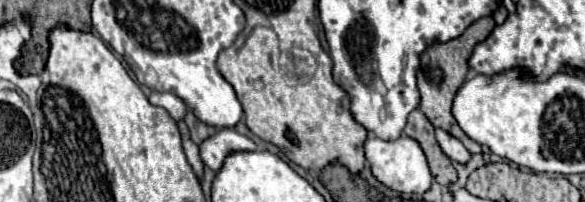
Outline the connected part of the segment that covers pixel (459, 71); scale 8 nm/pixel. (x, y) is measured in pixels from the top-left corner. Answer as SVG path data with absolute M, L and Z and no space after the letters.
M492 16L488 18L480 18L478 22L474 22L460 38L456 40L450 40L446 44L434 44L430 46L424 54L422 54L422 68L418 72L418 90L422 94L422 102L420 102L420 110L426 114L426 118L436 126L436 128L442 128L446 132L450 132L454 138L458 138L470 154L480 154L482 148L478 142L474 142L472 138L468 138L462 128L456 124L456 118L452 116L452 100L456 96L456 92L460 90L460 84L464 84L468 72L470 72L470 64L468 64L468 56L472 56L472 48L478 44L478 42L484 42L492 28L494 28L494 20Z

